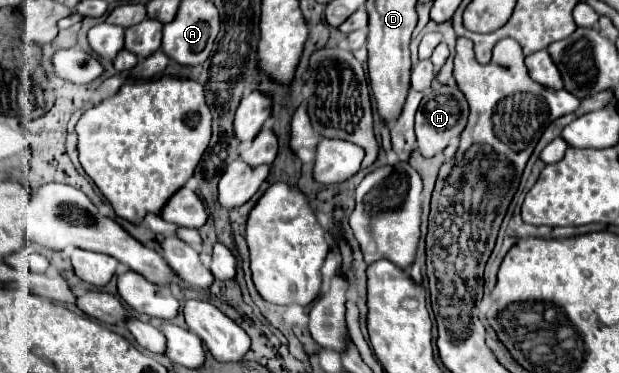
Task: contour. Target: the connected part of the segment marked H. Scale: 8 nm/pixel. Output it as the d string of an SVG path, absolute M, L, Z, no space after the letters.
M451 78L447 84L435 88L427 96L423 96L423 100L419 104L419 110L415 116L415 132L417 132L417 144L419 144L421 156L431 158L437 152L445 150L449 140L463 132L465 124L467 124L467 100L465 100L463 92L457 88L455 80Z

